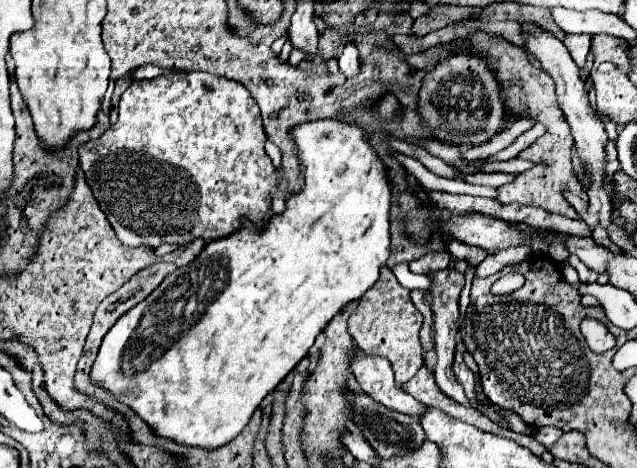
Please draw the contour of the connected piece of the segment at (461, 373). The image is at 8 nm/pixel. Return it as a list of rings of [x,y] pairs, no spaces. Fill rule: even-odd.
[[[456,352],[454,354],[454,376],[456,376],[456,380],[464,386],[464,390],[466,390],[466,394],[468,394],[468,398],[472,400],[472,404],[478,404],[478,400],[476,400],[476,394],[474,394],[474,386],[476,386],[476,378],[474,378],[474,374],[472,374],[472,370],[464,364],[464,358],[462,358],[462,352]]]

